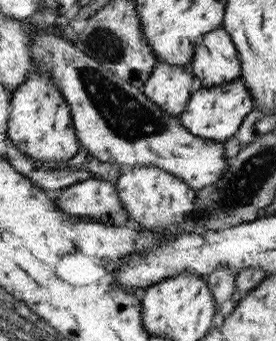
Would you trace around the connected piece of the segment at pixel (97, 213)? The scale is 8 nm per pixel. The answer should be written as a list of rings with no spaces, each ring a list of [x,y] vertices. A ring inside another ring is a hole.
[[[92,178],[71,187],[66,187],[62,195],[57,197],[58,206],[62,212],[74,216],[74,218],[86,218],[92,222],[102,222],[104,224],[114,224],[114,226],[126,226],[129,224],[130,212],[124,208],[124,202],[118,192],[119,182],[110,180],[100,180]]]

